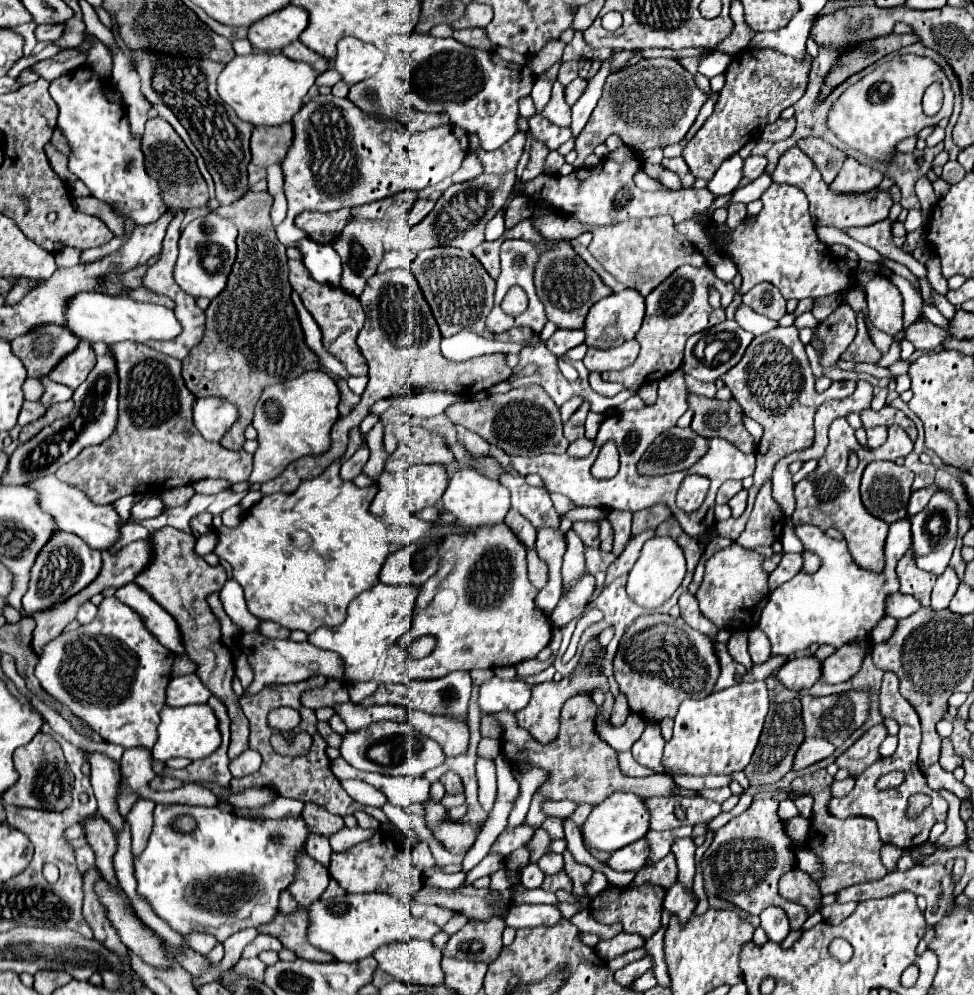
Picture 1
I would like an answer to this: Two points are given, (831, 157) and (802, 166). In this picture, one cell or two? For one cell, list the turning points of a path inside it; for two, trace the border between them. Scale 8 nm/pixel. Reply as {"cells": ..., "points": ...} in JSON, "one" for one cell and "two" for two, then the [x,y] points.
{"cells":"two","points":[[796,145],[813,161],[813,164],[815,164],[817,170],[819,170],[819,172],[821,173],[821,176],[823,177],[825,184],[829,185]]}

